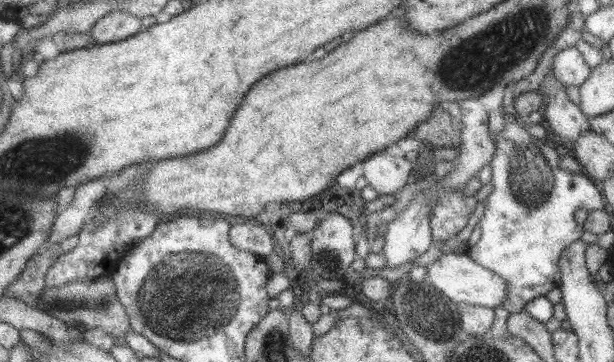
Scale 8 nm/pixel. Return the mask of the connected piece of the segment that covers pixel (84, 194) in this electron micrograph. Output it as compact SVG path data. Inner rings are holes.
M101 176L91 181L87 180L83 185L75 186L72 200L62 212L55 215L44 247L49 248L51 244L59 244L63 239L81 230L90 208L103 198L106 184L107 178Z

